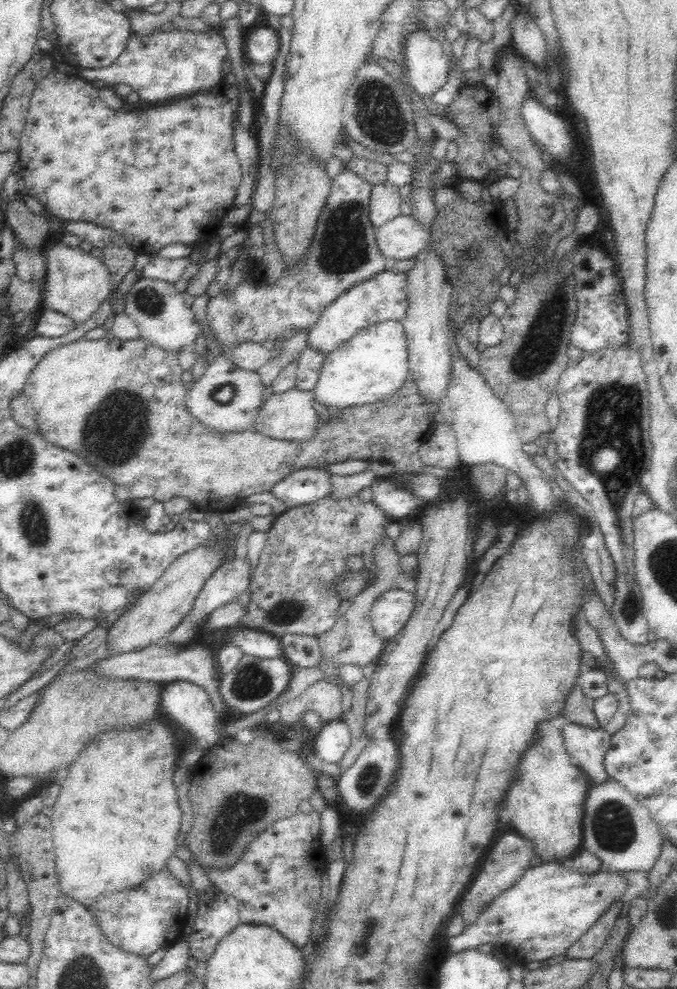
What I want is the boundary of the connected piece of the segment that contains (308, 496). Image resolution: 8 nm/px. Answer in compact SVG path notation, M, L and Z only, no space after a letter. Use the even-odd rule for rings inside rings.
M305 467L291 472L269 492L282 501L287 508L311 504L330 494L332 490L331 475L324 469Z

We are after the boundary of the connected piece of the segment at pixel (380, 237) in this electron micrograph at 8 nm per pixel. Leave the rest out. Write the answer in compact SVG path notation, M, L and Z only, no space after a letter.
M398 215L376 230L377 245L389 263L415 258L430 242L431 227L411 215Z

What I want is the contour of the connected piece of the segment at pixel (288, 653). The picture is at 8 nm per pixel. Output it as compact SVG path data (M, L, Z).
M286 633L279 636L283 656L290 664L310 667L321 662L317 637Z

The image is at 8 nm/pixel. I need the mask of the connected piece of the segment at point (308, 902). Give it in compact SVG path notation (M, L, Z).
M299 812L290 818L277 820L258 835L242 853L240 860L228 870L210 869L207 872L212 884L222 892L236 898L239 906L239 920L242 924L258 924L274 928L294 947L301 950L311 942L313 922L320 904L322 875L326 872L326 856L320 842L321 817L318 812Z

